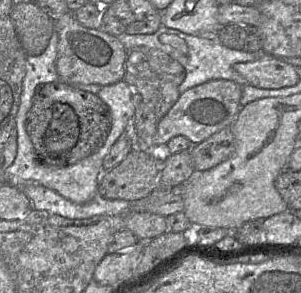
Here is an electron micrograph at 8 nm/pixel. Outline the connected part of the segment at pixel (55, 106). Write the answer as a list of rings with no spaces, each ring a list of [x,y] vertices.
[[[55,81],[39,86],[26,117],[26,131],[40,163],[64,167],[96,153],[111,130],[111,114],[107,104],[95,93]]]

